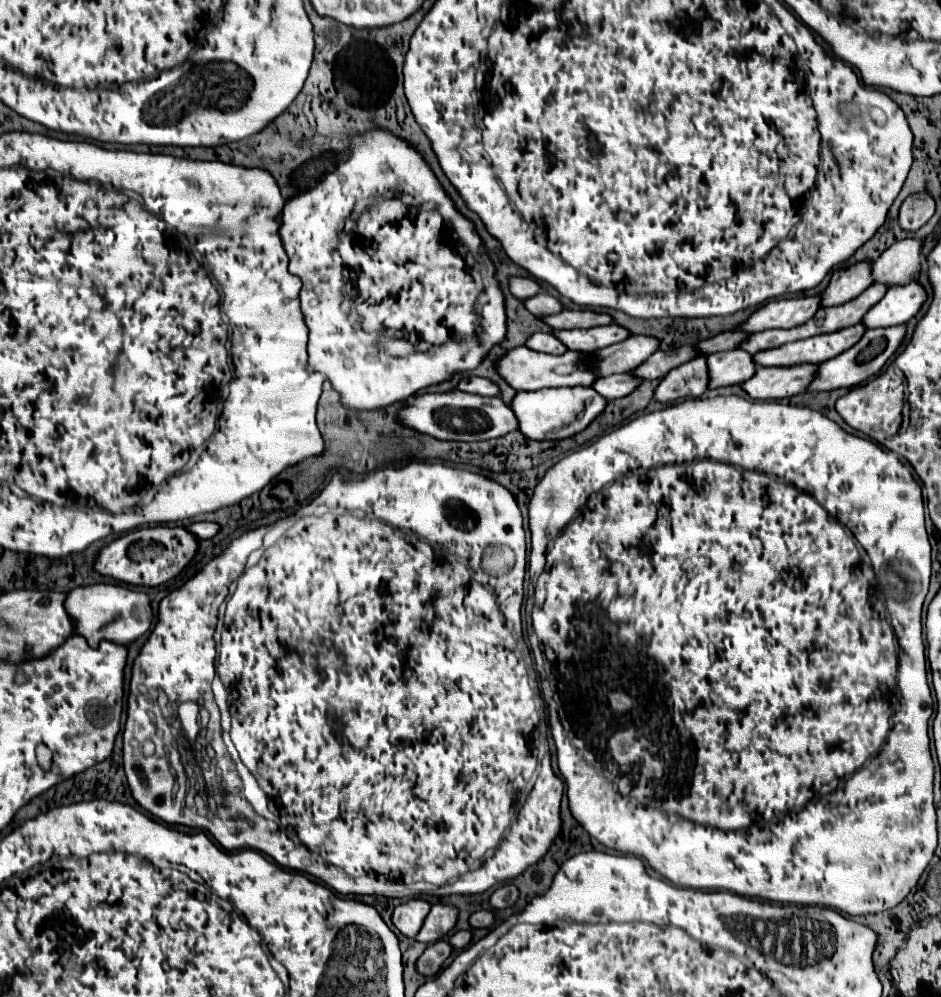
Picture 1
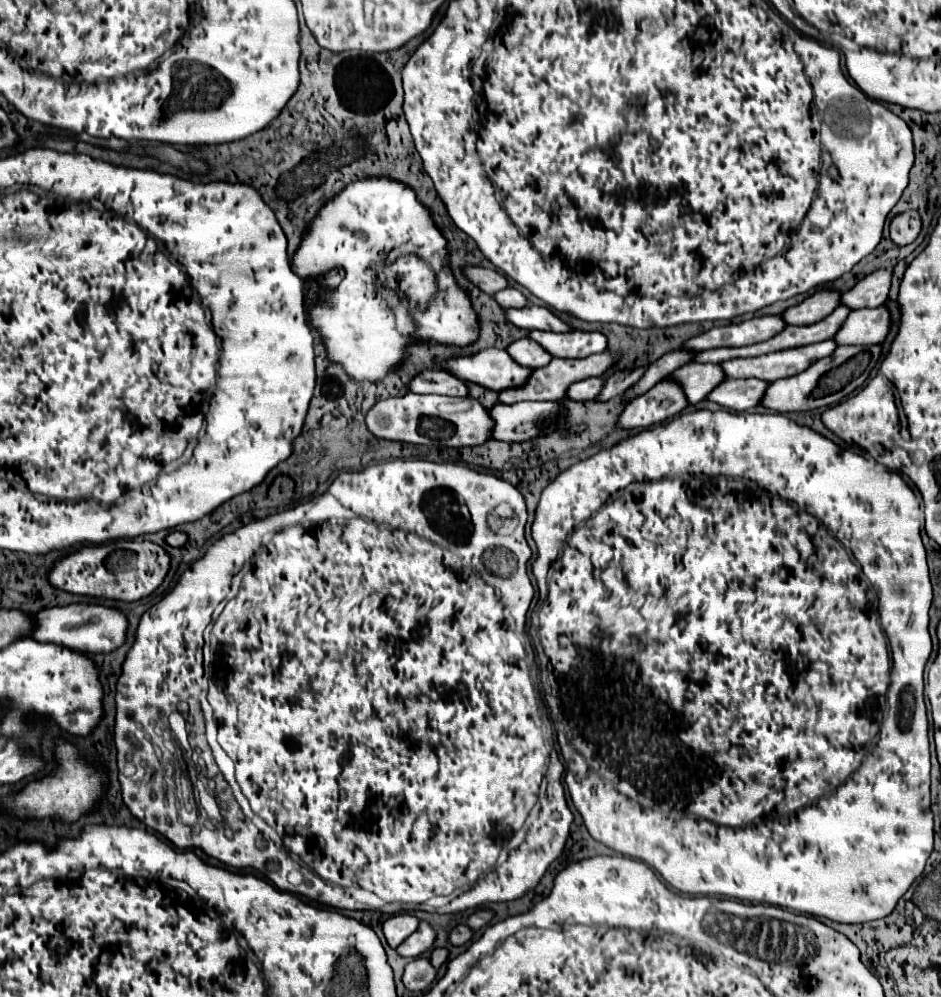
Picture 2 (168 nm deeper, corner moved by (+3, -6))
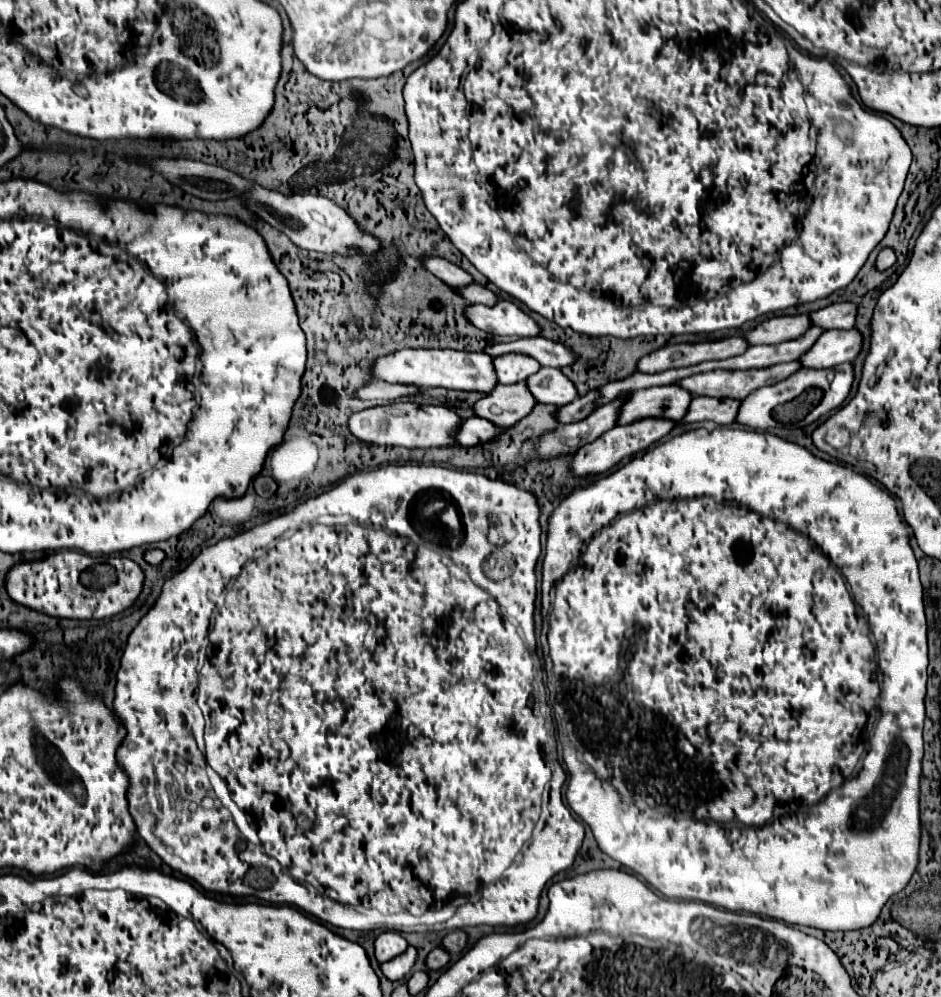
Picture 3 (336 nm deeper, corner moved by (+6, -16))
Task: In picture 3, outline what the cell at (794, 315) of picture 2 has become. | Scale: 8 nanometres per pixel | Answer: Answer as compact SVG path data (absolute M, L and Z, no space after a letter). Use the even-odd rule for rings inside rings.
M809 314L777 316L755 326L745 338L749 340L749 344L781 344L805 334L805 330L809 328Z

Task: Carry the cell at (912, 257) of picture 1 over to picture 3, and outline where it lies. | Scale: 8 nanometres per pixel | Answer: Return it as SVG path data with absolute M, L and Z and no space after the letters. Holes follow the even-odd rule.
M855 302L831 304L831 306L811 314L813 326L821 326L825 330L831 330L831 328L839 328L839 330L855 328L855 320L857 320L857 304Z

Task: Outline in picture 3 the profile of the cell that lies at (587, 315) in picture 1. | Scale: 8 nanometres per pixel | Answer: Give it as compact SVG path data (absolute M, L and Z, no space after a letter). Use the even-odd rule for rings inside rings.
M499 300L499 304L495 304L493 308L473 304L465 310L465 314L473 326L493 336L525 338L541 334L541 326L529 314L525 314L521 308L507 300Z

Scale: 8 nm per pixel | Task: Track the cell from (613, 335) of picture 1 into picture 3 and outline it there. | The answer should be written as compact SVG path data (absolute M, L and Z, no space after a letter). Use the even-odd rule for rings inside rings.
M543 336L519 338L513 342L495 344L495 346L489 346L485 352L491 356L499 356L507 352L521 352L521 354L535 358L541 366L551 366L551 368L563 368L563 366L573 364L573 360L577 360L577 352L573 352L571 348L565 348L565 344L561 342L547 340Z

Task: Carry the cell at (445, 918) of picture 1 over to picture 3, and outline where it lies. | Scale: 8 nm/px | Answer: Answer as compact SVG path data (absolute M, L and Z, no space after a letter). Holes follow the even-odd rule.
M409 946L401 956L395 956L393 960L383 962L381 970L389 980L403 980L411 972L415 960L417 960L417 948Z

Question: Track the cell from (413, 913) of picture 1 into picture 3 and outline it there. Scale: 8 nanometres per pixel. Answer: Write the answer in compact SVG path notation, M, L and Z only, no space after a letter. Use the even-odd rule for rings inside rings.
M383 932L375 940L375 956L381 964L399 956L401 952L405 952L405 948L407 940L399 932Z

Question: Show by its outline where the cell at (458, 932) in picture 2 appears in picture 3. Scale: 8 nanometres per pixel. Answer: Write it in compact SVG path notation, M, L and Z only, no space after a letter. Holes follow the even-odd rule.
M437 946L437 948L431 950L431 954L427 956L427 968L429 968L429 970L439 970L439 968L443 968L445 964L449 964L449 960L451 960L449 952L447 952L443 946Z

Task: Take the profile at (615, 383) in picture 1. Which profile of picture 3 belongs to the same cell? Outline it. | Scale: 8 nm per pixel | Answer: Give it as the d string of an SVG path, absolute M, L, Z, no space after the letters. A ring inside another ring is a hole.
M541 368L541 372L529 376L527 384L537 402L553 404L557 408L571 404L571 400L579 398L577 388L573 388L573 382L557 368Z

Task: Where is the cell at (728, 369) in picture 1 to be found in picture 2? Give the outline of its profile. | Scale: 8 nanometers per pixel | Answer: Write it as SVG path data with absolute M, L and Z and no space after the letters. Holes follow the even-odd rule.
M688 362L686 366L680 366L680 370L674 370L670 378L680 384L690 404L698 404L712 392L714 386L718 386L720 380L724 380L724 374L718 364Z

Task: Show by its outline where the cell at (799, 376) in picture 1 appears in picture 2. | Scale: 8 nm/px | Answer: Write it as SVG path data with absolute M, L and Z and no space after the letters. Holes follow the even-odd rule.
M726 378L706 396L706 400L712 400L732 412L746 412L760 404L760 396L764 388L768 388L768 382L760 382L756 378L748 378L748 380Z

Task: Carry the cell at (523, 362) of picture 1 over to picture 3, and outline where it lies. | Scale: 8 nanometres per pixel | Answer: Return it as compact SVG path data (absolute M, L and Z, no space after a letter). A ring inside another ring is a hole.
M399 350L383 356L373 364L373 376L391 384L415 384L419 388L451 388L475 390L489 394L497 386L493 358L487 352L459 352L459 350Z

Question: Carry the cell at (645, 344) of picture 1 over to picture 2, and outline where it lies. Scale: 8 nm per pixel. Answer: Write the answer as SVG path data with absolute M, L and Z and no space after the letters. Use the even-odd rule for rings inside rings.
M608 352L592 354L592 356L586 356L586 358L580 358L580 360L560 360L560 358L552 358L548 366L542 366L542 368L532 370L532 374L528 376L528 380L522 386L512 386L512 388L506 388L506 390L498 392L498 402L500 404L516 404L516 402L522 402L522 400L538 400L538 402L560 400L564 396L564 390L568 390L568 382L578 382L580 378L600 376L614 362L616 362L616 356L614 354L608 354Z

